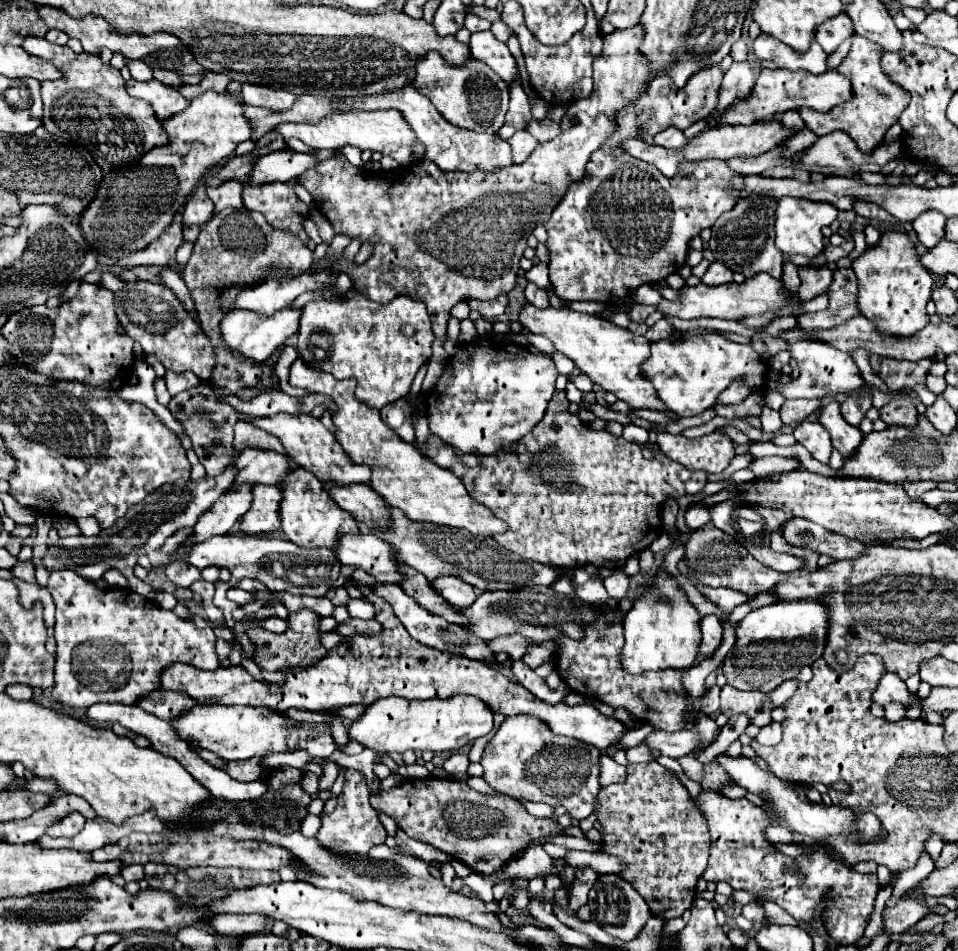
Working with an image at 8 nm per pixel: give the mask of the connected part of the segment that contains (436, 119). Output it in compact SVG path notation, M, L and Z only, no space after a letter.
M405 88L405 90L395 90L395 92L385 92L377 96L363 96L357 100L357 110L381 110L381 108L395 108L403 112L405 120L409 120L409 126L415 130L417 138L425 144L425 158L435 162L441 170L463 170L463 172L473 172L473 170L493 170L493 168L505 168L513 166L511 158L511 146L501 140L499 136L485 136L477 132L469 132L465 128L457 128L455 124L449 124L425 96L417 94L415 88Z

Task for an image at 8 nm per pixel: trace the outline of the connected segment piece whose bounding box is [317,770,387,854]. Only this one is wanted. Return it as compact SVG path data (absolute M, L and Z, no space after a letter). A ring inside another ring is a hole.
M347 770L345 786L339 796L337 808L329 816L321 818L321 830L317 834L319 844L325 844L325 848L329 848L337 854L365 854L373 846L383 844L387 830L383 828L383 824L377 818L377 812L369 804L369 796L371 796L371 792L369 792L363 776L357 770Z

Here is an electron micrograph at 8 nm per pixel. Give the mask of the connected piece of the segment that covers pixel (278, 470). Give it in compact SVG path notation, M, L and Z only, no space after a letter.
M245 448L233 460L233 468L237 472L233 484L277 484L289 472L285 454L253 448Z

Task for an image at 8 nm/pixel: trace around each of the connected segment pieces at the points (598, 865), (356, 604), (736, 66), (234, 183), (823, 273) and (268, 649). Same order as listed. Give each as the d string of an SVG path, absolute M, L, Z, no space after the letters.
M569 850L565 856L565 862L577 868L593 868L601 874L619 874L623 870L623 864L617 856L609 856L605 852L577 852Z
M349 600L347 610L351 614L351 618L361 618L361 620L373 620L375 618L375 606L369 600Z
M733 62L731 68L725 72L725 80L721 84L721 106L717 106L717 112L733 104L737 96L747 96L755 80L757 76L751 62Z
M225 180L217 188L207 186L207 196L213 200L215 212L221 212L225 208L241 210L243 208L241 192L243 192L243 182L239 182L239 180Z
M827 266L821 268L799 268L799 278L801 278L801 286L797 292L801 292L801 302L811 300L823 292L827 292L831 280L833 280L833 270Z
M301 608L297 612L291 612L287 618L287 630L281 634L263 630L263 628L251 628L245 634L255 646L255 664L261 670L295 670L295 668L311 668L321 658L327 656L327 650L321 644L321 628L319 628L321 616L311 608Z

